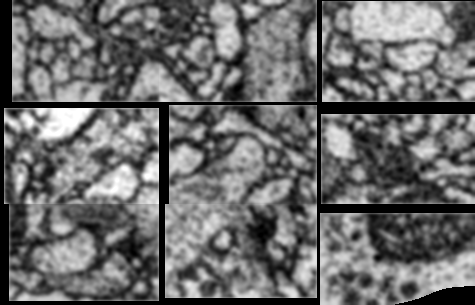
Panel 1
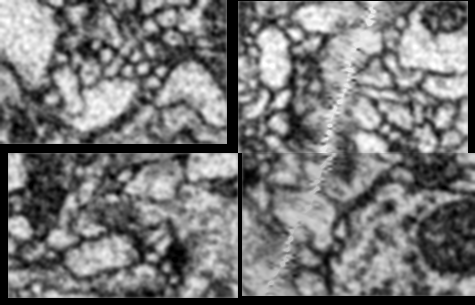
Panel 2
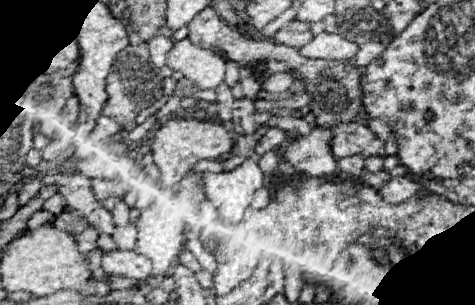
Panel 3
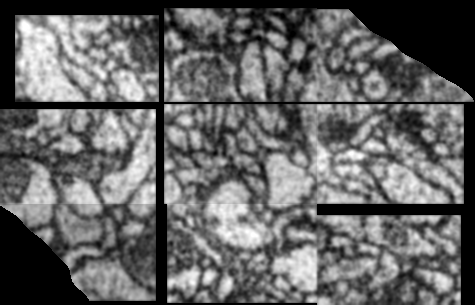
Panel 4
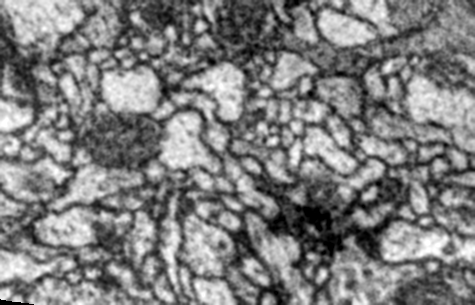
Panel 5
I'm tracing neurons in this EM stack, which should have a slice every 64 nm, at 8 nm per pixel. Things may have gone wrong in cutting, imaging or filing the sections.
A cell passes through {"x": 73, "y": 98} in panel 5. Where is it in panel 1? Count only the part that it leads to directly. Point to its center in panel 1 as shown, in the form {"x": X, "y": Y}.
{"x": 40, "y": 80}

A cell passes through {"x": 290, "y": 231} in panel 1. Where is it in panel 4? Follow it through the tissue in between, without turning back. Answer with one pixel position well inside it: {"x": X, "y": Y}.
{"x": 252, "y": 81}

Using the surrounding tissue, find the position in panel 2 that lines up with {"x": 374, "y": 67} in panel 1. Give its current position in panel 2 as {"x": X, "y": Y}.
{"x": 418, "y": 95}

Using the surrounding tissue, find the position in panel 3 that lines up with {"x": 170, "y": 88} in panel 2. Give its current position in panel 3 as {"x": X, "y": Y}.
{"x": 166, "y": 168}

